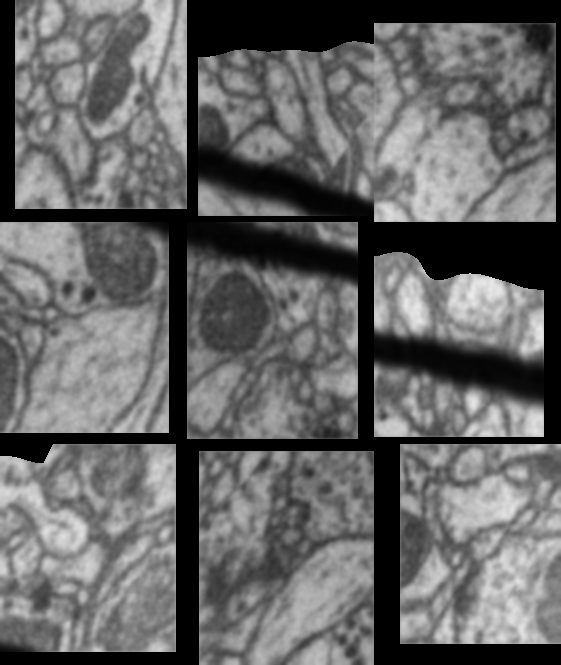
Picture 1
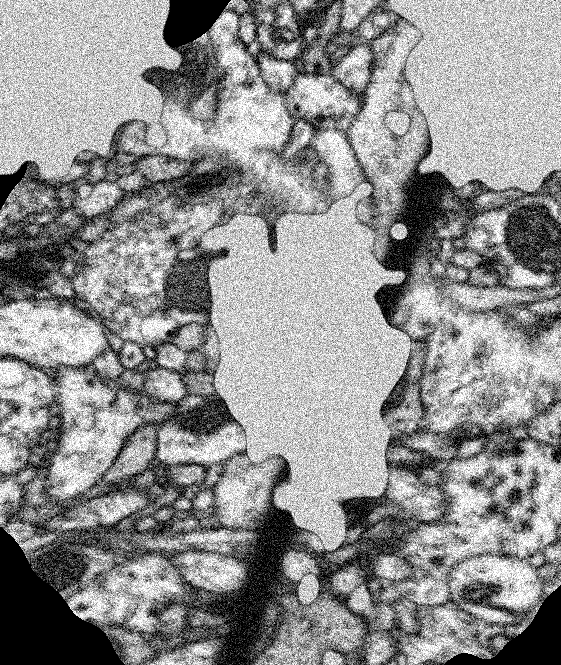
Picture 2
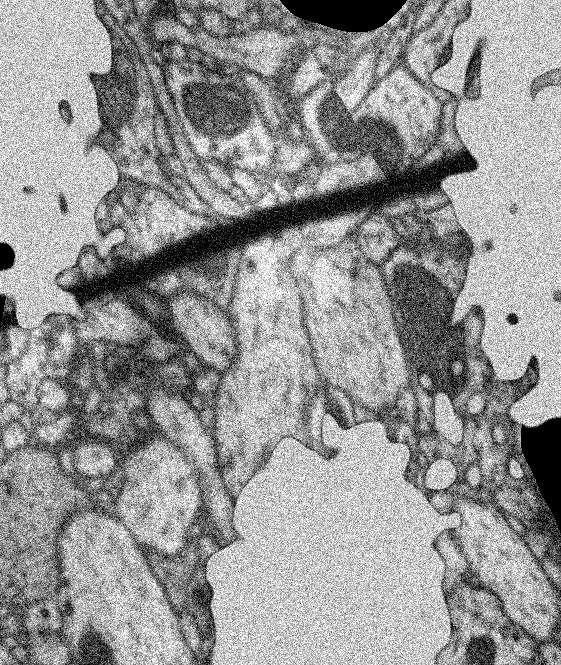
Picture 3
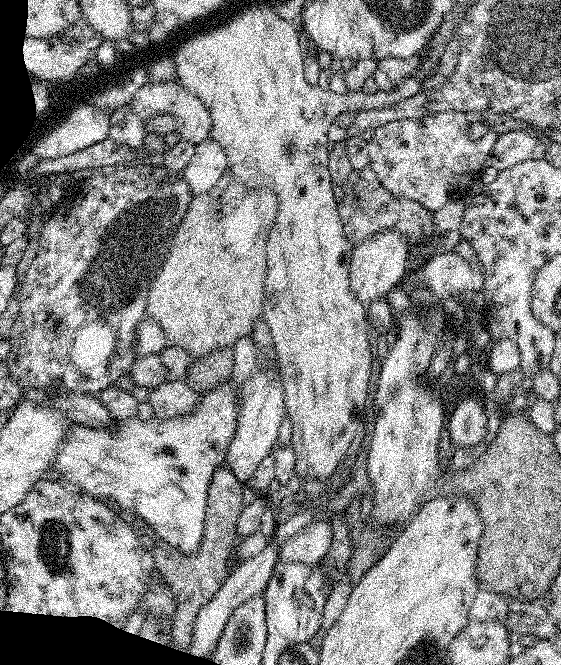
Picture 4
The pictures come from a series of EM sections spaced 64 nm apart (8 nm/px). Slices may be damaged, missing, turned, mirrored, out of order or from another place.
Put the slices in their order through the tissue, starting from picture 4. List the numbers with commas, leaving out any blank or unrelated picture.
4, 3, 2, 1

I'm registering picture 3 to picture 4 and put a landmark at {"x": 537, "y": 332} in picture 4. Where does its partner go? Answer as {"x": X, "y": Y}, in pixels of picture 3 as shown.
{"x": 24, "y": 370}

